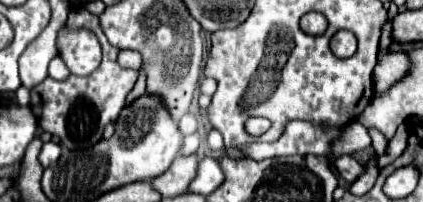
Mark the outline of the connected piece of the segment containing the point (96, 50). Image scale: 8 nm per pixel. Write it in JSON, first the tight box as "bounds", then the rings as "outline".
{"bounds":[56,25,100,75],"outline":[[[64,25],[58,31],[56,49],[60,59],[74,75],[90,75],[100,65],[100,43],[88,29],[70,29]]]}

